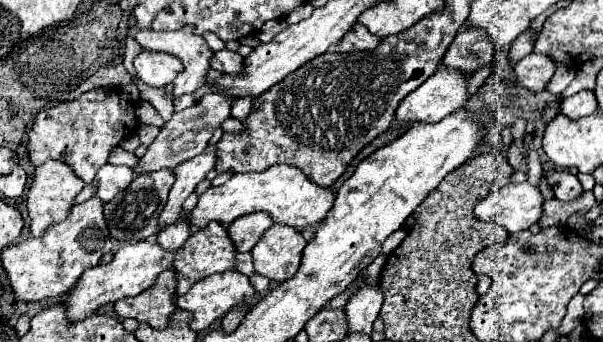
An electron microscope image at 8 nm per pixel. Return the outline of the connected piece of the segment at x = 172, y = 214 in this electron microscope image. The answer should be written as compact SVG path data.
M209 145L201 155L189 159L187 163L181 163L175 171L177 181L173 183L171 191L169 191L169 201L165 203L161 217L159 217L159 231L163 231L169 223L173 223L173 219L177 219L177 215L181 215L181 205L183 201L193 193L195 185L199 181L205 179L205 175L215 169L215 145Z

